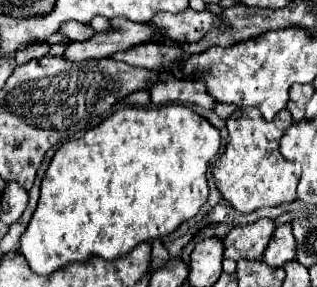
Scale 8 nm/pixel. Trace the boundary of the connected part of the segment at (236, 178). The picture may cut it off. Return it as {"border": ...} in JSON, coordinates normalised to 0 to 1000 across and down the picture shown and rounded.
{"border":[[[808,376],[744,383],[719,418],[713,446],[726,460],[726,488],[713,530],[675,564],[669,613],[707,697],[757,746],[789,746],[814,725],[883,718],[934,697],[934,648],[946,627],[946,585],[890,551],[877,523],[877,488],[896,453],[921,432],[915,390],[890,383],[864,404],[858,425],[826,418]]]}

